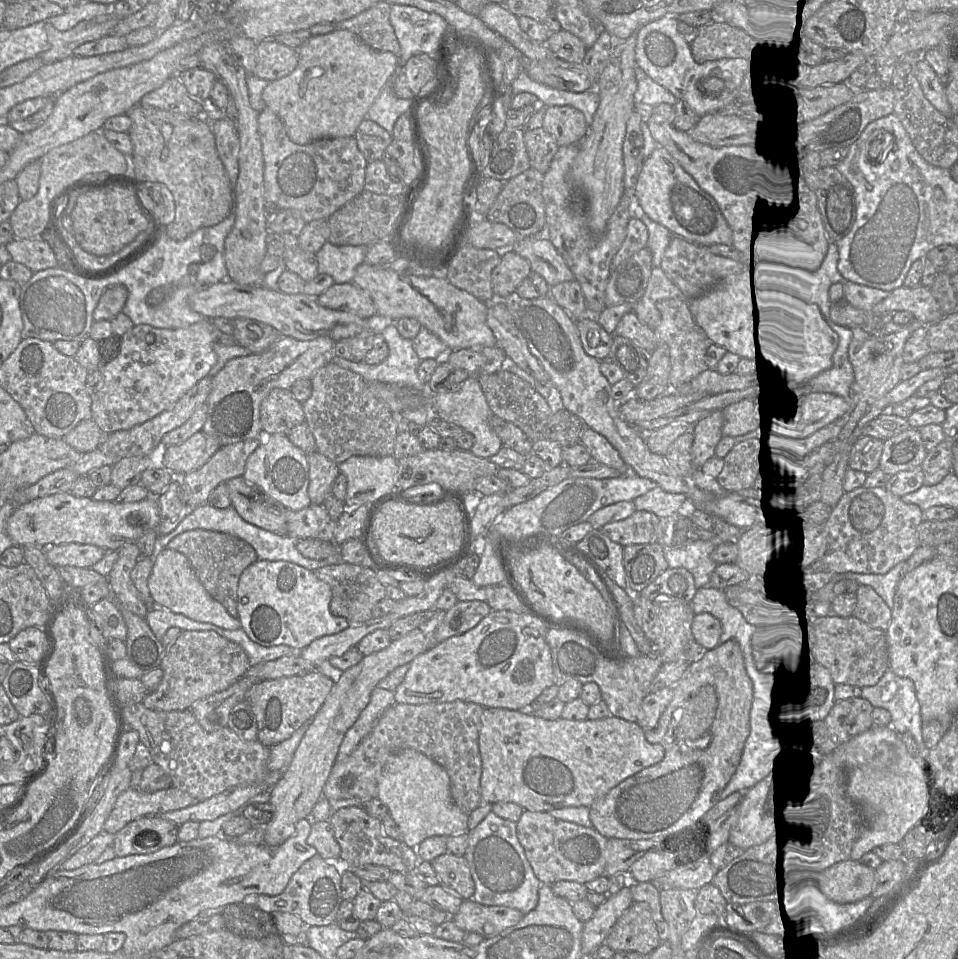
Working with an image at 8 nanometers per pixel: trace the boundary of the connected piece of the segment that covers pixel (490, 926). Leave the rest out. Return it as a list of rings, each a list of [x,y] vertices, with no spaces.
[[[466,899],[463,900],[452,919],[465,933],[476,932],[484,938],[489,938],[514,926],[522,916],[523,914],[514,908],[487,906],[473,899]]]

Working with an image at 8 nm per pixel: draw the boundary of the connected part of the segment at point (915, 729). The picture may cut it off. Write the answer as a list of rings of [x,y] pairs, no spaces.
[[[888,669],[874,686],[861,688],[862,697],[873,707],[881,707],[891,714],[891,726],[899,733],[910,733],[918,747],[918,757],[928,759],[929,751],[922,734],[921,707],[914,683],[897,676]]]

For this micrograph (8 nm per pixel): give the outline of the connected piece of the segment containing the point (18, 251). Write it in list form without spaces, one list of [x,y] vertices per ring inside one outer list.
[[[14,239],[6,244],[12,260],[38,272],[57,266],[57,258],[49,244],[41,239]]]

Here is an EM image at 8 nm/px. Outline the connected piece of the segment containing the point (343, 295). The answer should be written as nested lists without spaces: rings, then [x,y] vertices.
[[[353,282],[334,283],[317,301],[325,308],[346,311],[363,319],[377,315],[371,296]]]

